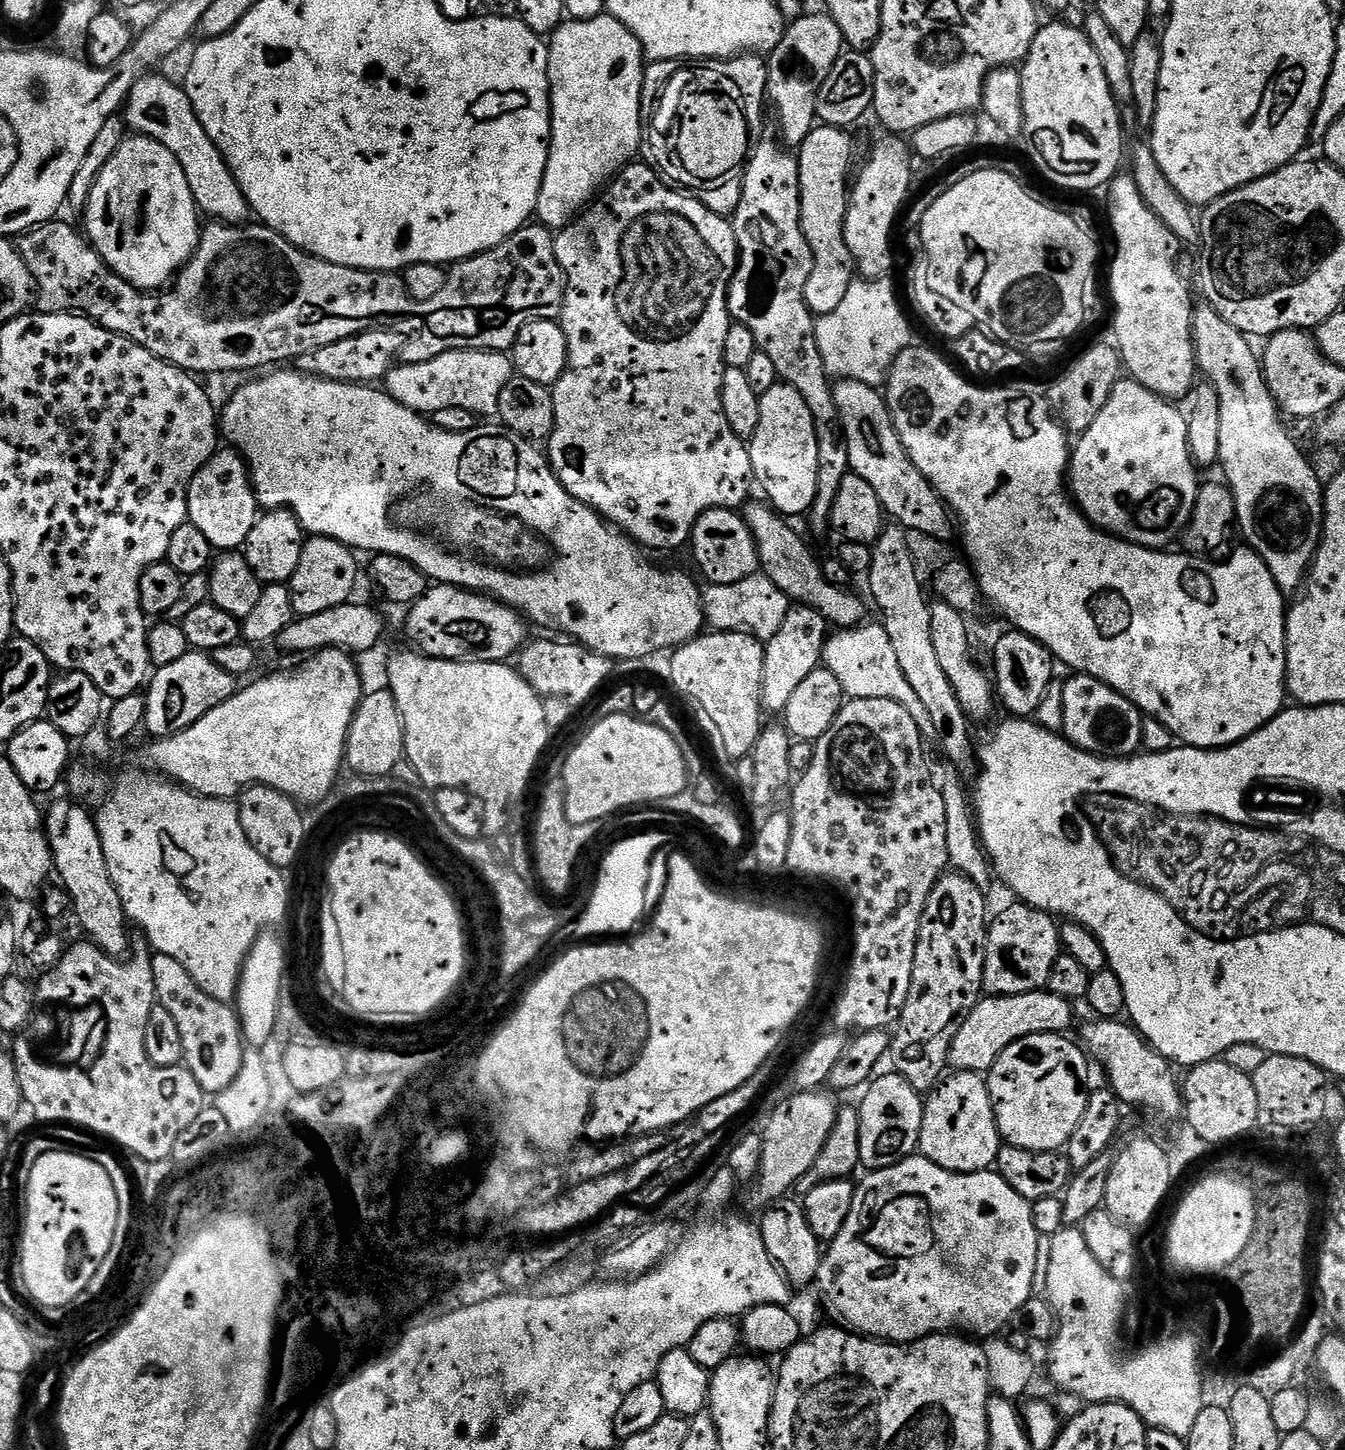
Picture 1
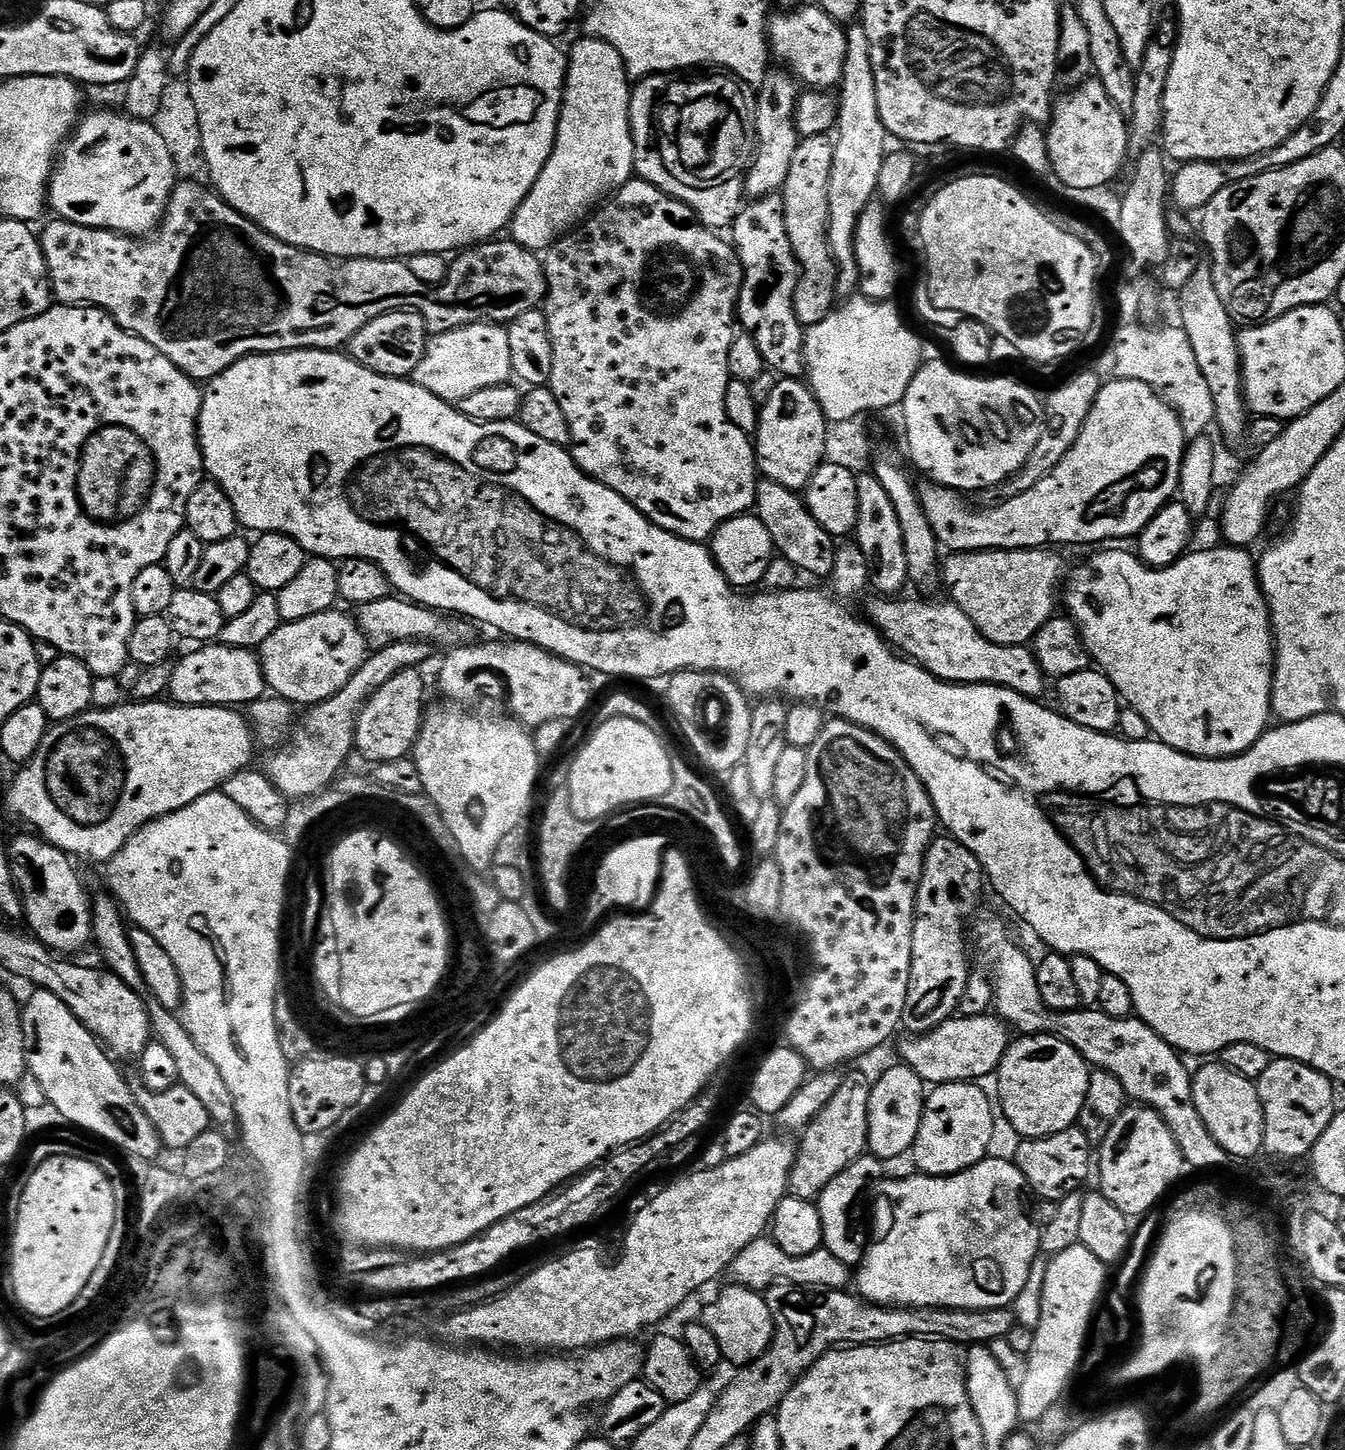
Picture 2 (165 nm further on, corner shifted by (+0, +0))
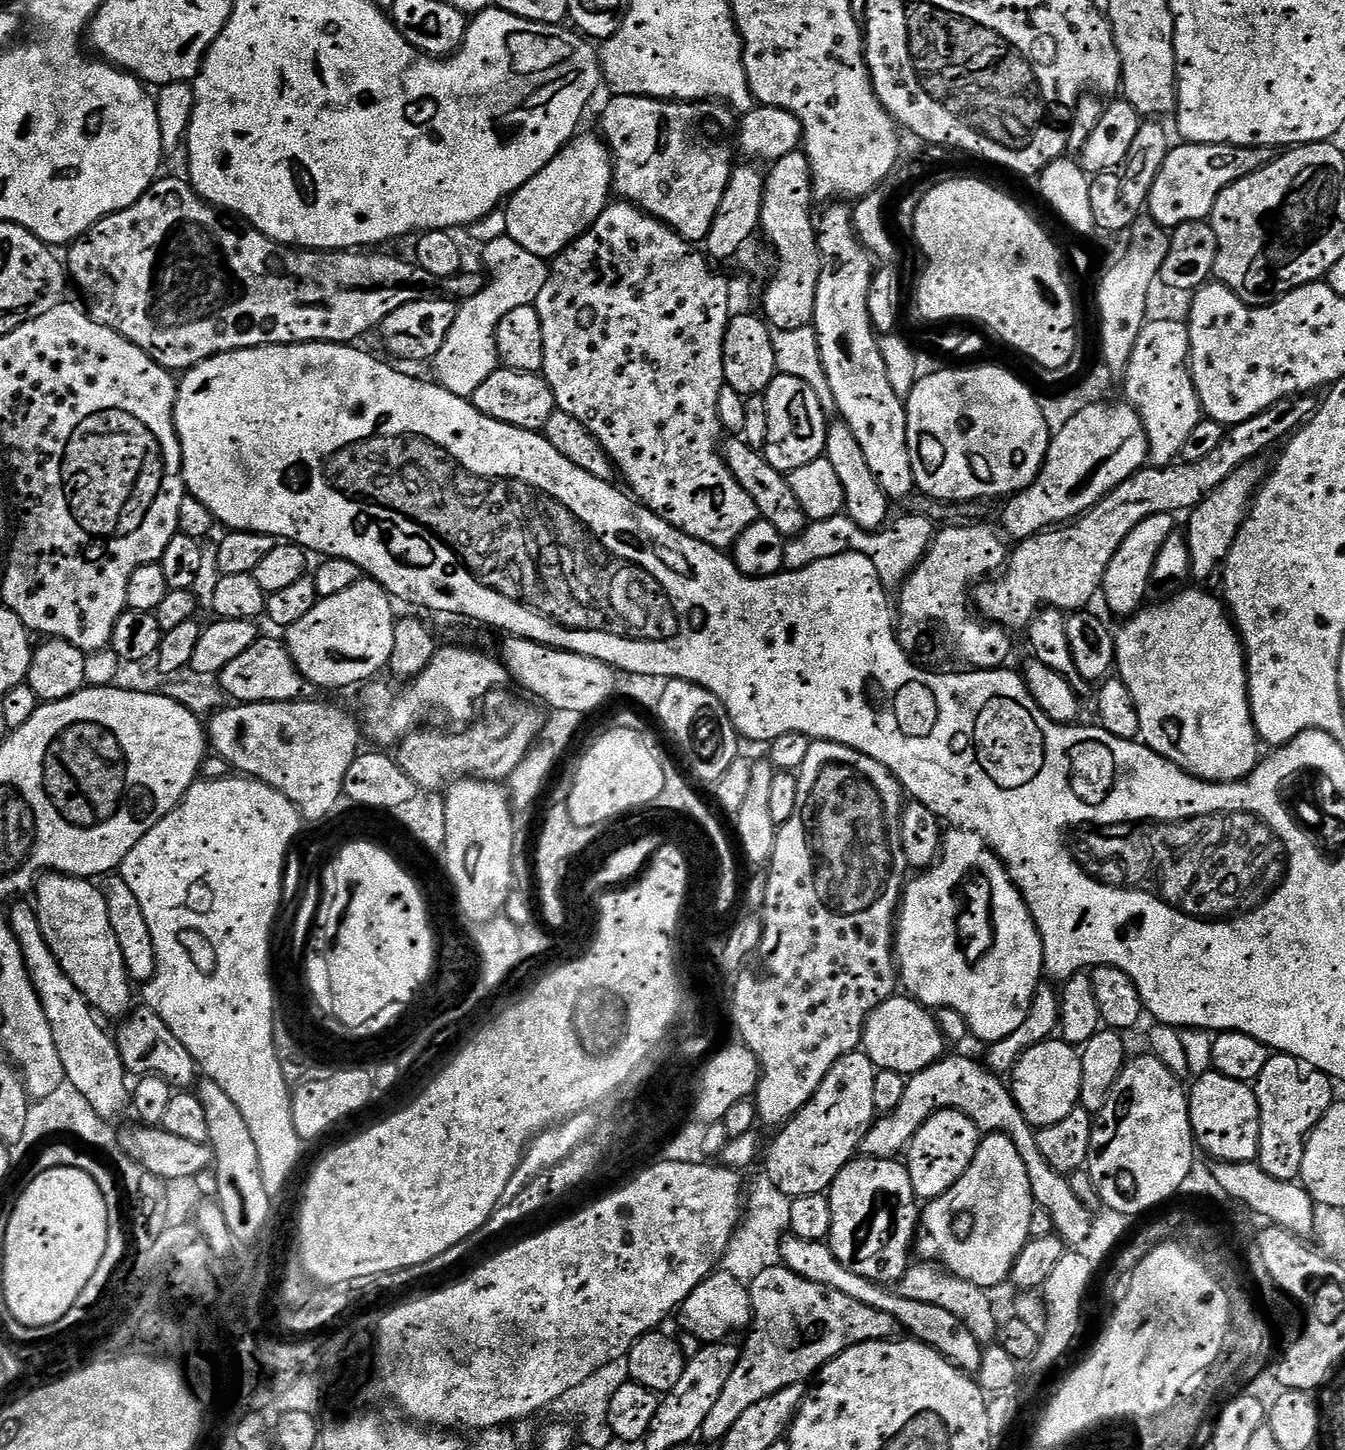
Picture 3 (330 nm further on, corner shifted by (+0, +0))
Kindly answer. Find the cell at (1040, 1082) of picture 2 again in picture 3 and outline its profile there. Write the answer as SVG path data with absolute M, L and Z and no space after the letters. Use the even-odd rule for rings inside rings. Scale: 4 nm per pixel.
M1059 1038L1044 1040L1022 1054L1010 1073L1010 1087L1016 1105L1033 1128L1039 1130L1054 1126L1054 1122L1062 1122L1062 1118L1066 1118L1066 1114L1070 1114L1079 1105L1082 1090L1080 1052Z

